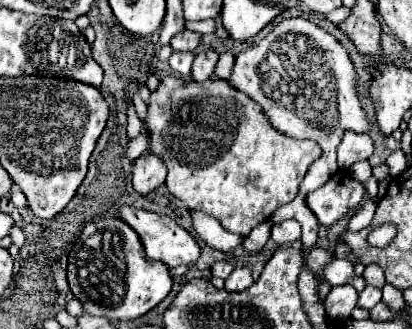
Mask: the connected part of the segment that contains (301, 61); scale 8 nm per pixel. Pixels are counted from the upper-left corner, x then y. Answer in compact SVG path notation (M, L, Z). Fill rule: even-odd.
M304 18L282 20L264 40L242 50L236 56L232 74L228 78L236 90L244 92L256 100L256 104L260 104L264 116L268 116L268 122L278 128L278 132L284 132L284 136L292 138L310 138L318 142L323 150L322 157L310 166L300 186L300 194L288 206L280 206L270 216L272 222L282 222L288 218L300 222L300 242L304 254L308 254L316 244L320 228L310 208L306 208L304 196L308 190L320 188L324 180L328 180L338 170L336 146L340 144L344 132L366 132L372 128L372 122L366 118L360 106L354 80L356 72L352 68L348 50L332 34Z

